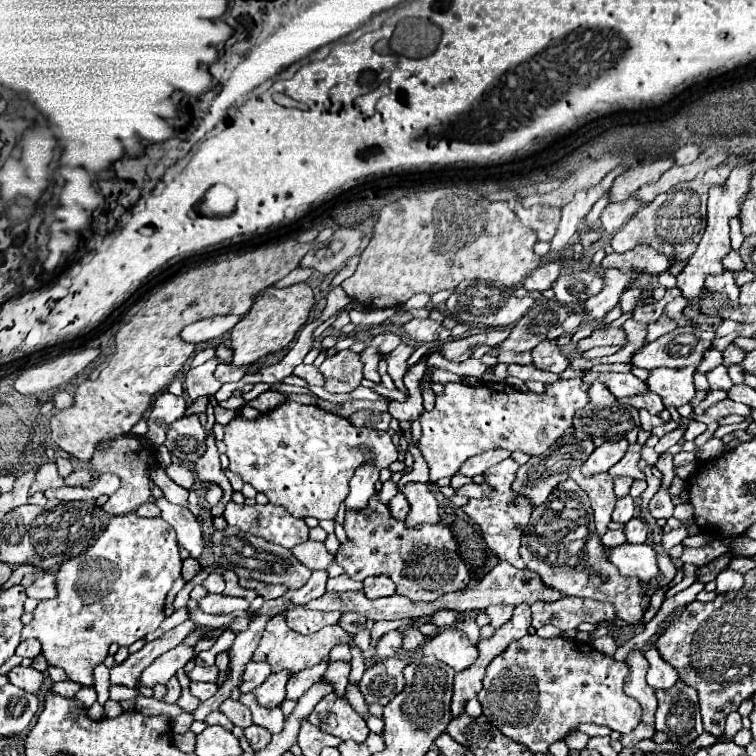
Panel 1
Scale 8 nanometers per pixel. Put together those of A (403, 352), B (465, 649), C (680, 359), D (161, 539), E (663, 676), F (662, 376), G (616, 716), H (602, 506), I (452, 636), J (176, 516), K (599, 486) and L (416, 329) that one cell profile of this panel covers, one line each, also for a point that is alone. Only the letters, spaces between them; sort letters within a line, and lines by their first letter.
A
B I
C
D
E
F
G
H K
J
L

